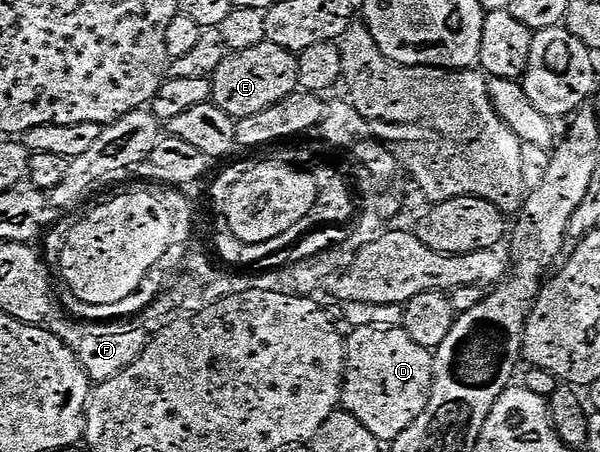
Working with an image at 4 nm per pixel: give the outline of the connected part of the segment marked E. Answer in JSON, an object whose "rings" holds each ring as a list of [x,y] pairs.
{"rings":[[[266,42],[220,59],[210,77],[211,100],[228,116],[238,118],[257,114],[291,96],[299,88],[298,55]]]}

